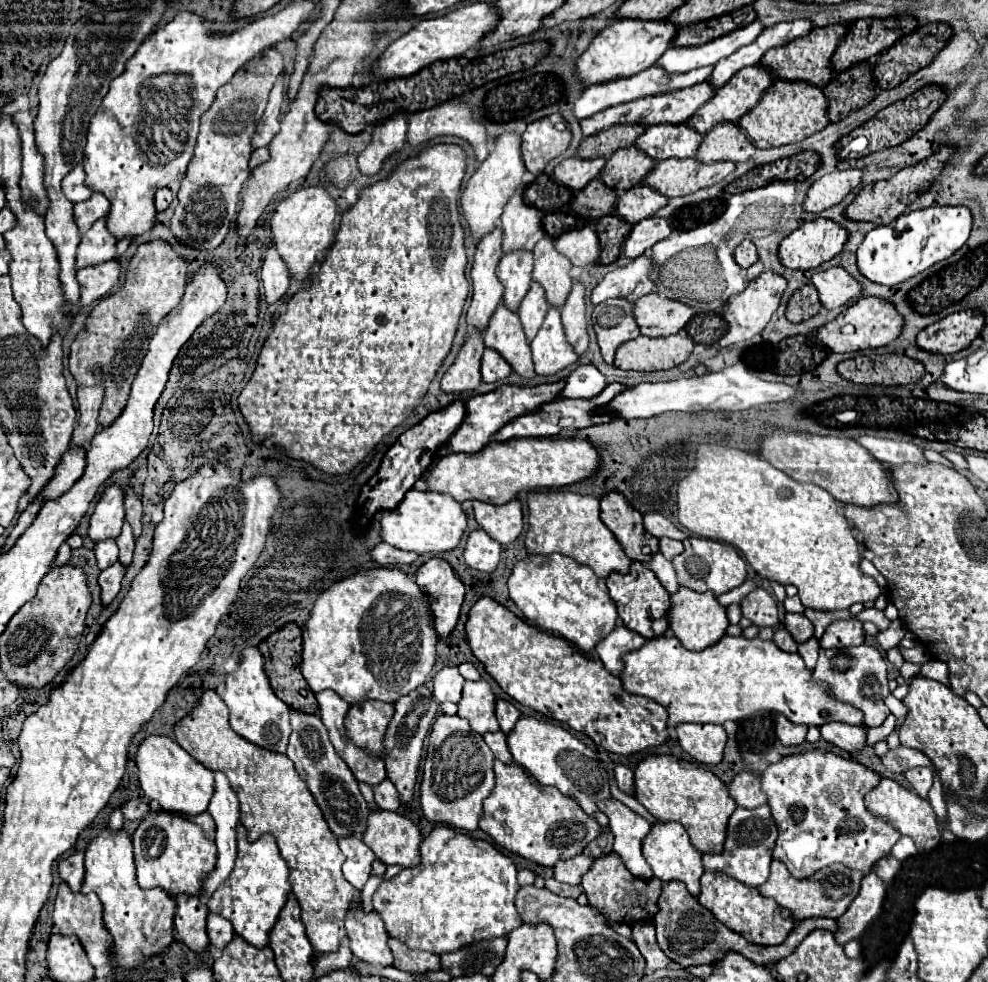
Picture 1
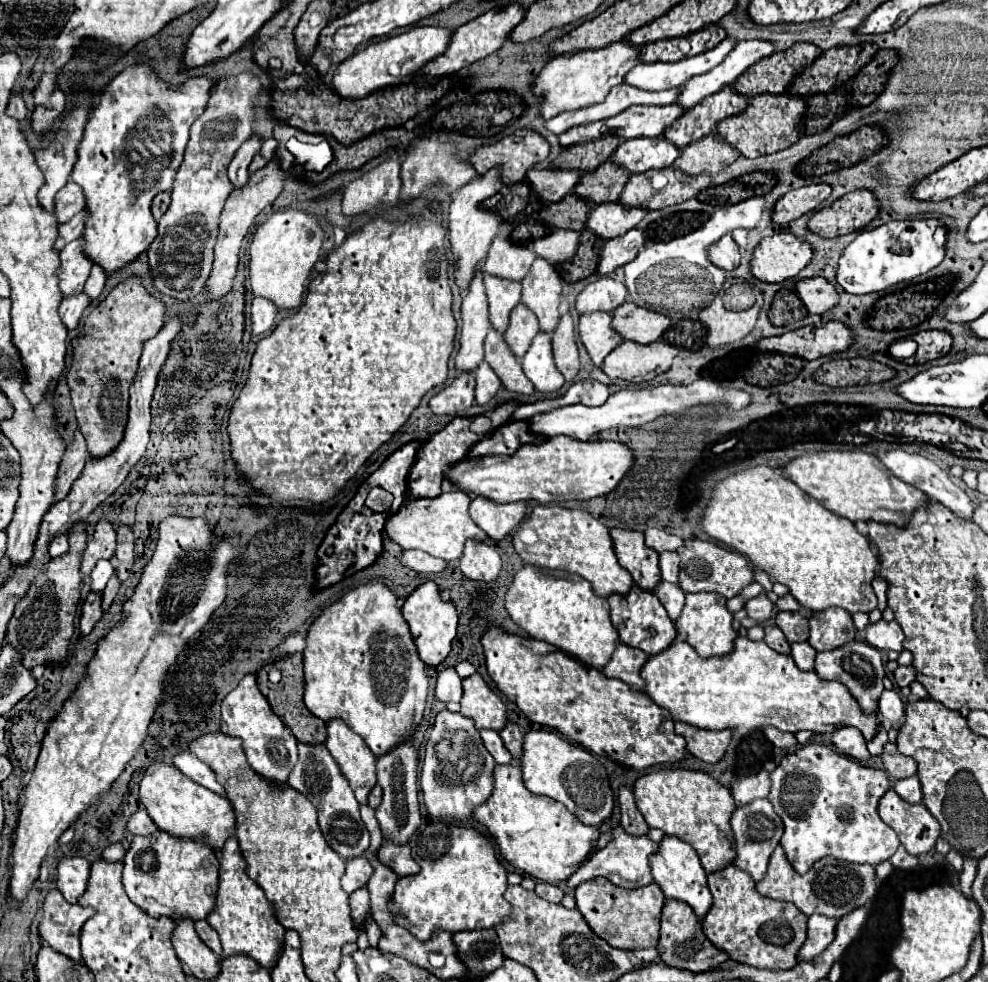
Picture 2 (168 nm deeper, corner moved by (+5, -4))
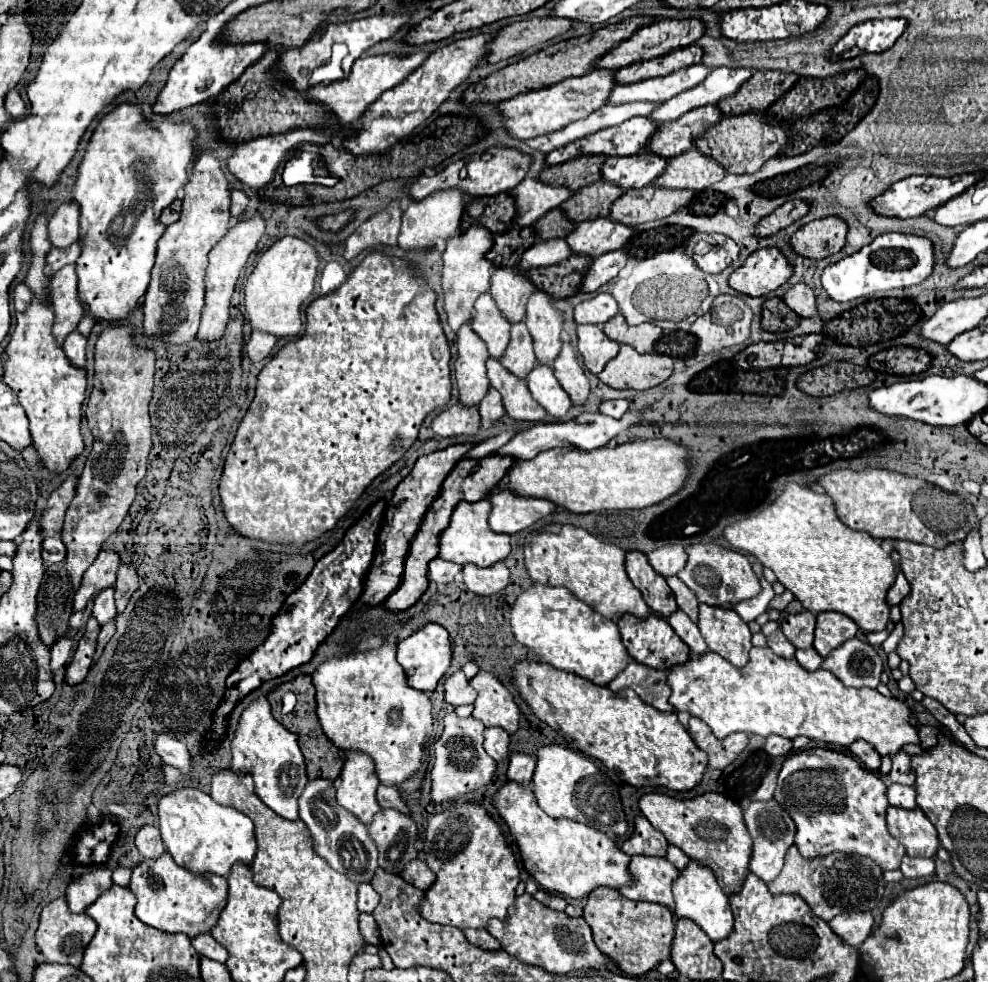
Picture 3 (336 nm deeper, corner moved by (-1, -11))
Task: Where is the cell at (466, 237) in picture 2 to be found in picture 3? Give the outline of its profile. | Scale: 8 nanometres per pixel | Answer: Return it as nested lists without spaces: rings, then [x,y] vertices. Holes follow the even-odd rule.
[[[468,228],[468,232],[456,232],[456,236],[448,238],[442,262],[442,288],[444,288],[444,310],[448,314],[448,322],[454,332],[470,320],[474,302],[480,294],[488,292],[490,288],[490,274],[492,274],[492,264],[484,260],[484,252],[492,248],[492,236],[484,232],[484,228]]]

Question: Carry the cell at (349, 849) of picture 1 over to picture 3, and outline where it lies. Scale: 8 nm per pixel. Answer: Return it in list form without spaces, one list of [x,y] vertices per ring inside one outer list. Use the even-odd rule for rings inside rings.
[[[364,882],[358,886],[358,910],[360,912],[372,912],[378,906],[380,896],[376,894],[376,890],[372,888],[370,882]]]

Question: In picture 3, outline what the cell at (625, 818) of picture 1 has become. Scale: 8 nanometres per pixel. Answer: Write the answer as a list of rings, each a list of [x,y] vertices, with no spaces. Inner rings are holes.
[[[632,856],[628,872],[632,876],[632,884],[618,888],[622,896],[630,900],[658,902],[674,910],[670,886],[672,886],[672,880],[678,876],[676,866],[672,866],[666,858]]]

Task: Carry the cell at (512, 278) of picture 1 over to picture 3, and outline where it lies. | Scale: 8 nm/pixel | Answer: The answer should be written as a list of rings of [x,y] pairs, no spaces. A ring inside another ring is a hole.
[[[486,292],[476,300],[476,314],[472,318],[472,330],[488,344],[488,352],[492,358],[500,358],[510,342],[510,324],[500,316],[496,308],[496,300]]]

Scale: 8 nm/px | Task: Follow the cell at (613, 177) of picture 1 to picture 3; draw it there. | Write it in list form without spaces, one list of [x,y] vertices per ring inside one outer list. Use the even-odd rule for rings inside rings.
[[[598,180],[590,186],[580,188],[580,192],[574,192],[564,204],[562,210],[568,214],[570,220],[574,222],[584,222],[584,220],[592,220],[592,218],[600,218],[600,216],[610,216],[610,204],[622,196],[622,188],[606,182],[606,180]]]

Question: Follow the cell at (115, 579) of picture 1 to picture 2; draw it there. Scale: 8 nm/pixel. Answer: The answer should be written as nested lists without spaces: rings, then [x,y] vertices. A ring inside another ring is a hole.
[[[88,593],[84,605],[82,605],[82,617],[80,617],[80,637],[88,635],[94,625],[100,621],[102,617],[102,609],[100,609],[100,597],[94,593]]]

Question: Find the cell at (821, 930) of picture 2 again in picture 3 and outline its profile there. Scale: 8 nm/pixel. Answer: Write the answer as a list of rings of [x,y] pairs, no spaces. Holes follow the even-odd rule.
[[[844,912],[828,922],[832,932],[848,946],[860,946],[870,930],[872,930],[872,914],[870,912]]]

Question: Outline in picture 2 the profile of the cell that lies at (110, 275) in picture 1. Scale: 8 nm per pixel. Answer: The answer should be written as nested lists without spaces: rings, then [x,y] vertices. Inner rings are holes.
[[[80,293],[76,297],[68,297],[68,299],[62,301],[62,305],[60,305],[60,319],[62,319],[62,323],[66,325],[68,331],[76,329],[76,323],[80,321],[80,317],[88,309],[88,305],[90,303],[88,303],[88,297],[84,293]]]

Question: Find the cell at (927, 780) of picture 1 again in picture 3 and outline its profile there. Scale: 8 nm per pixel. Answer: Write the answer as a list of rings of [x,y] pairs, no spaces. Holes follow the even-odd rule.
[[[890,784],[888,786],[888,802],[898,808],[914,810],[916,808],[916,790],[914,786],[902,786],[902,784]]]

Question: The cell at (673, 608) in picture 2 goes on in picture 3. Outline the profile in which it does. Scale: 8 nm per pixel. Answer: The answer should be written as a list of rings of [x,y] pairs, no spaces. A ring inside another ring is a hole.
[[[680,608],[668,618],[668,624],[670,624],[670,626],[674,628],[674,632],[690,646],[690,650],[692,650],[694,654],[704,654],[704,652],[708,652],[708,646],[706,646],[702,634],[700,634],[698,626],[696,626],[692,620],[688,620],[688,616],[684,616],[684,612],[680,612]]]

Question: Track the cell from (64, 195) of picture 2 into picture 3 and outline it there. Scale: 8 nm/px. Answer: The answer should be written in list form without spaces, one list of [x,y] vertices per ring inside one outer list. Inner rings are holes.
[[[74,200],[58,206],[58,210],[54,212],[48,224],[48,238],[52,246],[66,248],[78,240],[78,234],[80,234],[78,218],[80,218],[80,206]]]

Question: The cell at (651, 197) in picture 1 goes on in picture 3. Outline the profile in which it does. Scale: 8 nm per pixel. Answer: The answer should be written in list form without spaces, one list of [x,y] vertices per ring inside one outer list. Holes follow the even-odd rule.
[[[594,218],[580,222],[576,230],[566,238],[574,254],[588,254],[592,258],[610,250],[620,250],[632,236],[634,228],[614,222],[610,218]]]

